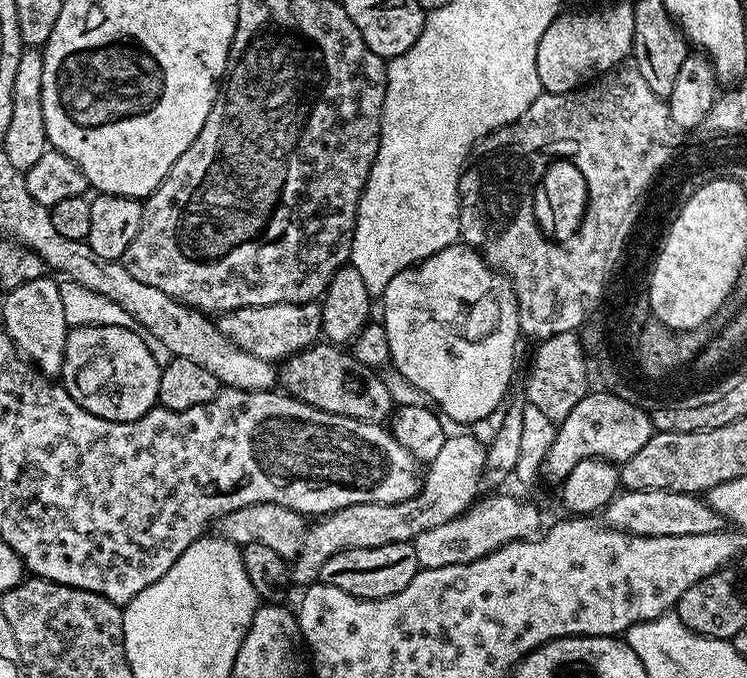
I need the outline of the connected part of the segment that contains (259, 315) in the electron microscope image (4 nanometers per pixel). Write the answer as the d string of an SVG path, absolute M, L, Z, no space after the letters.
M271 304L270 306L250 306L219 317L220 333L234 346L254 354L254 358L283 362L289 356L308 348L321 339L320 304Z

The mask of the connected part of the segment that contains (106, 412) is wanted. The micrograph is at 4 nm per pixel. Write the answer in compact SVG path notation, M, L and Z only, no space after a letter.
M87 324L69 331L62 383L70 398L90 410L90 414L98 414L107 420L130 422L157 407L162 364L148 349L149 341L136 332L131 332L124 324Z

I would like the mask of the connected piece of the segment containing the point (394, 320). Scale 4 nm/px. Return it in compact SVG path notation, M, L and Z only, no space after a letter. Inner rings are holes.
M457 242L438 250L438 254L422 263L394 274L386 286L382 303L382 323L391 363L396 363L397 370L418 391L425 392L449 421L472 424L475 420L486 419L496 407L499 409L505 403L504 395L512 380L516 339L522 336L520 311L508 277L488 267L487 260L476 249ZM483 308L484 357L476 361L452 356L448 335L462 331L464 319Z

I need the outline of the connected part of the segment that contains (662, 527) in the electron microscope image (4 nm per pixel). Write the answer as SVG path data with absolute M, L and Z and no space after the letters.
M670 490L621 491L602 513L603 523L635 536L693 536L725 531L726 521L708 505L707 499L691 492Z

